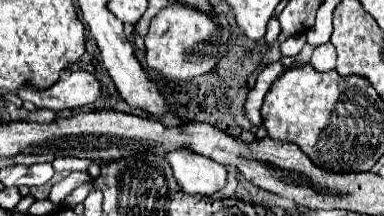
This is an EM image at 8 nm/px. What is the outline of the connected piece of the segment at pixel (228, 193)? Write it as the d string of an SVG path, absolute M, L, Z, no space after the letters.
M228 167L227 170L228 170L227 184L221 191L211 196L211 198L214 200L233 197L235 194L237 184L238 184L236 179L237 169L233 167Z

